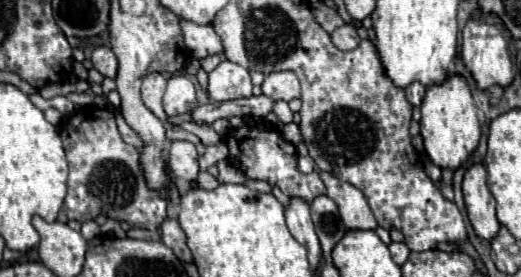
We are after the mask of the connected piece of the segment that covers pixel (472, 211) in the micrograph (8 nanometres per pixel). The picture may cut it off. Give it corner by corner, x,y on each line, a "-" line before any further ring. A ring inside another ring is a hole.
474,164
462,182
464,202
468,210
470,224
478,238
492,242
500,230
500,222
494,212
494,198
486,188
486,168
482,164

